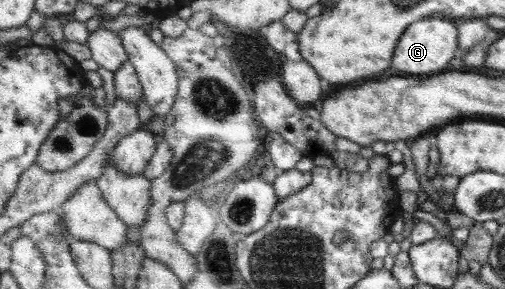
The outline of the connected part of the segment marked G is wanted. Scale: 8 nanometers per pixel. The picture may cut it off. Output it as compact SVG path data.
M425 18L412 22L405 28L401 38L397 40L391 66L399 72L407 74L429 74L429 72L441 72L447 68L449 60L453 58L453 52L457 50L457 31L452 23L439 18Z

